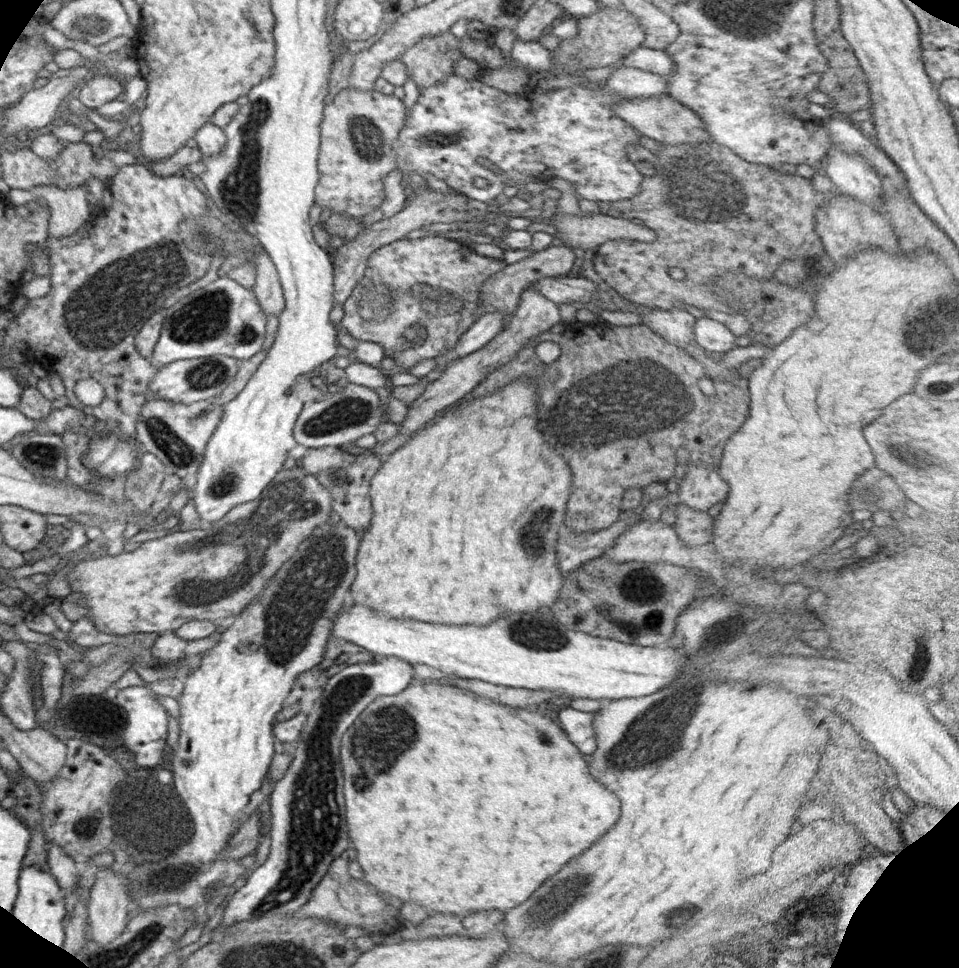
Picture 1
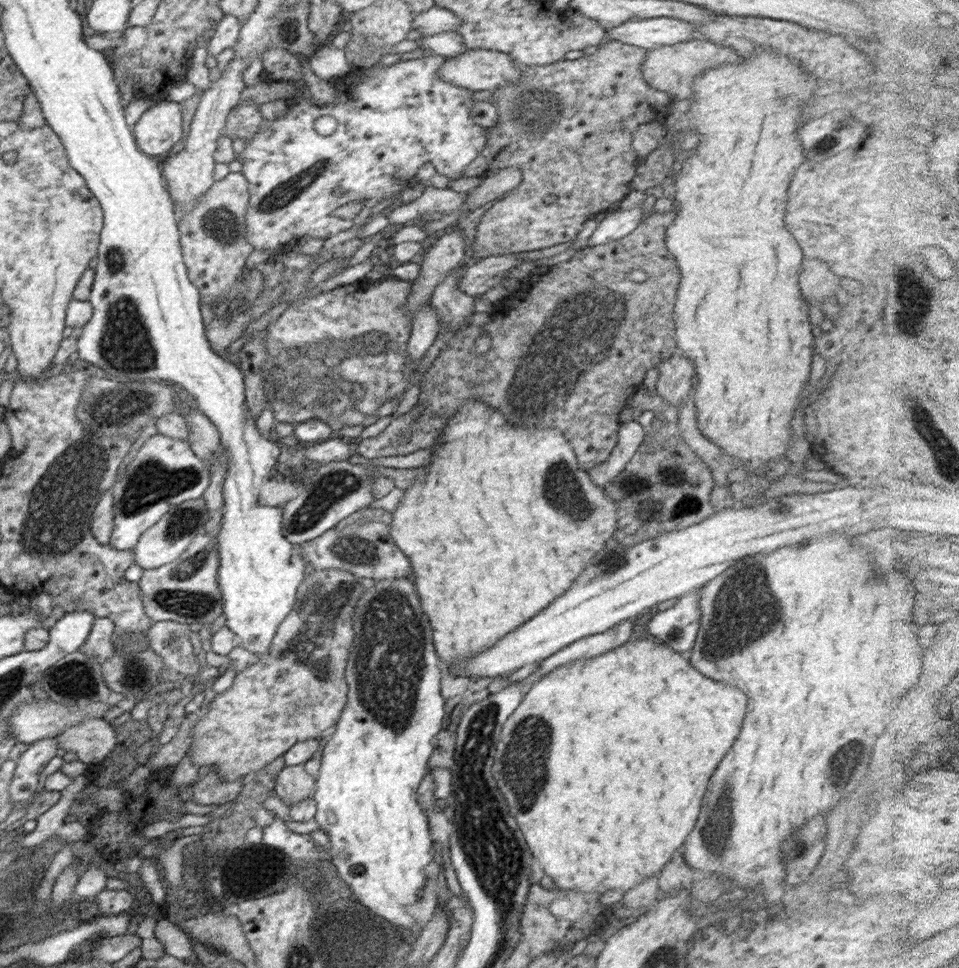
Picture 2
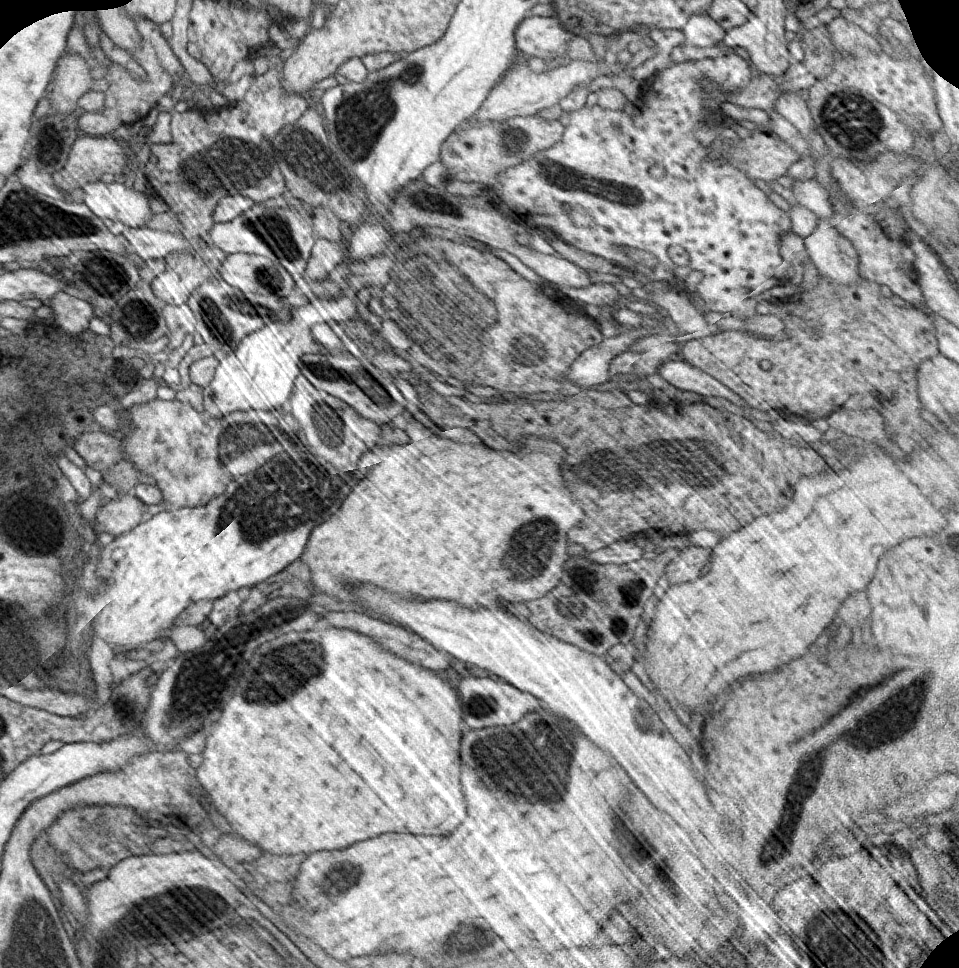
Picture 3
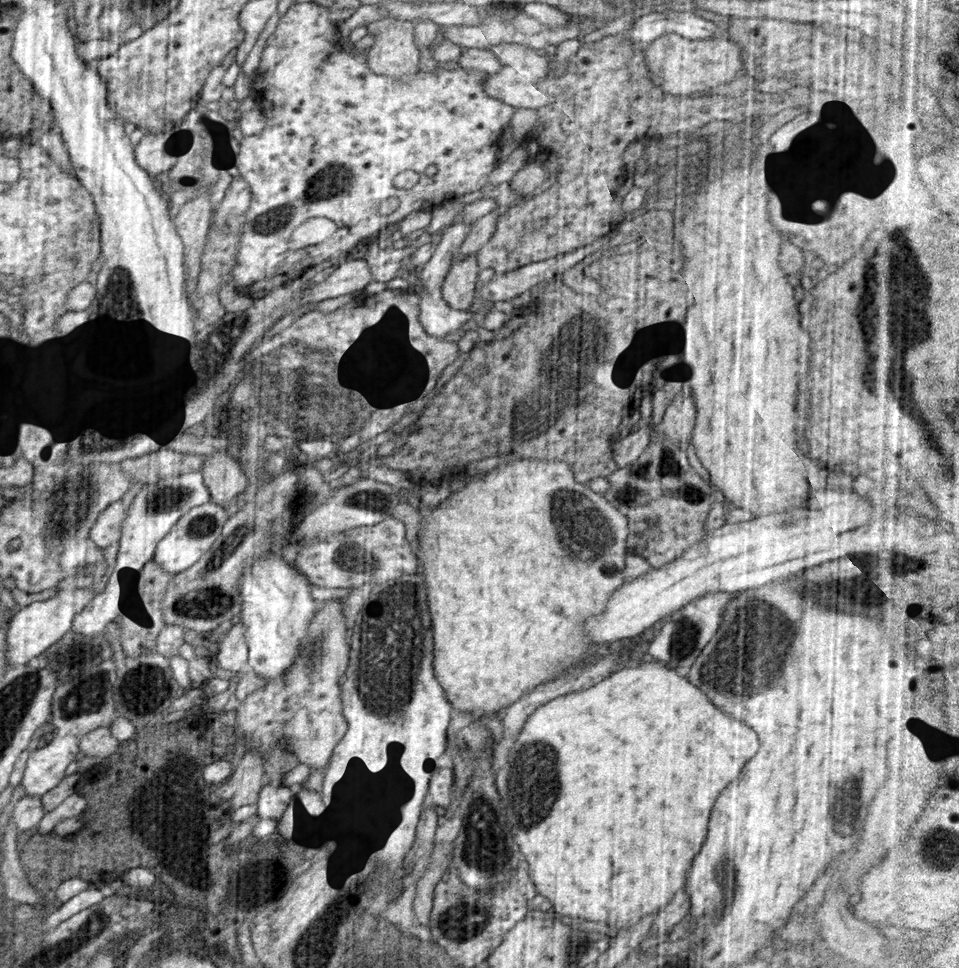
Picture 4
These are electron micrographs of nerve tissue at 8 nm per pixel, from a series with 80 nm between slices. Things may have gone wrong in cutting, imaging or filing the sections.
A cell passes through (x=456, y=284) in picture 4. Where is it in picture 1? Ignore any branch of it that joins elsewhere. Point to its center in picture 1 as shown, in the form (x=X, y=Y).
(x=537, y=312)

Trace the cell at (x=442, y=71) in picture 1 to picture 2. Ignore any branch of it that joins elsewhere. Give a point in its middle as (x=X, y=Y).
(x=244, y=121)

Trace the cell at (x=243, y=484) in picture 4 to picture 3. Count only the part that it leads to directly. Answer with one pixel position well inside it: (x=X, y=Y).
(x=324, y=256)

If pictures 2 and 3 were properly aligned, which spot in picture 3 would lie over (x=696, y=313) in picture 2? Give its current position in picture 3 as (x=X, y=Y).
(x=763, y=539)

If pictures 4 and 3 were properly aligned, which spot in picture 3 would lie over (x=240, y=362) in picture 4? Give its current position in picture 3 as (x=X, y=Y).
(x=413, y=225)

